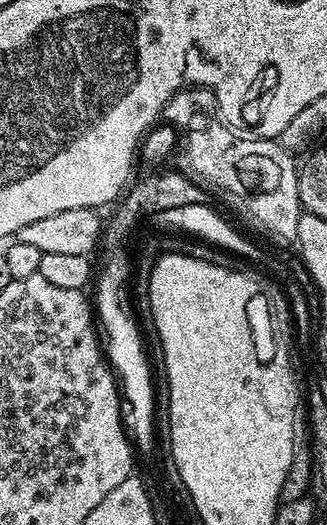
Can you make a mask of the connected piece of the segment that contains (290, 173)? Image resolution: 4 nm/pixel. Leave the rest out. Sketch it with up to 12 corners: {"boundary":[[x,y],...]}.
{"boundary":[[184,88],[165,110],[195,122],[186,176],[283,242],[304,208],[297,162],[273,138],[242,138]]}

